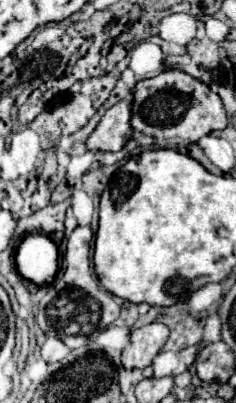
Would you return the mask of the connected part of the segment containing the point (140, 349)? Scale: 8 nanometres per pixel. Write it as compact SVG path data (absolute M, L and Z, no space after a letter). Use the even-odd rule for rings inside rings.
M148 324L130 332L130 344L122 350L122 366L124 368L146 368L152 364L154 356L166 344L170 330L160 324Z

